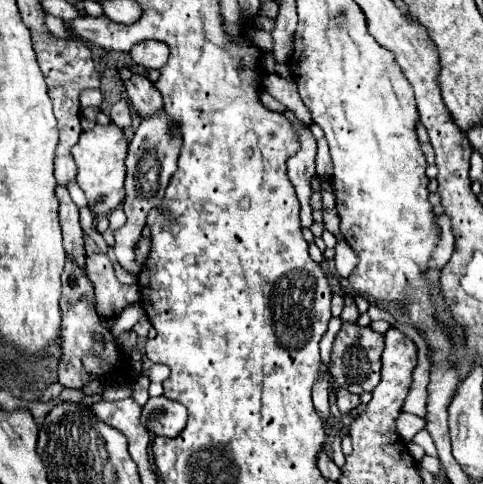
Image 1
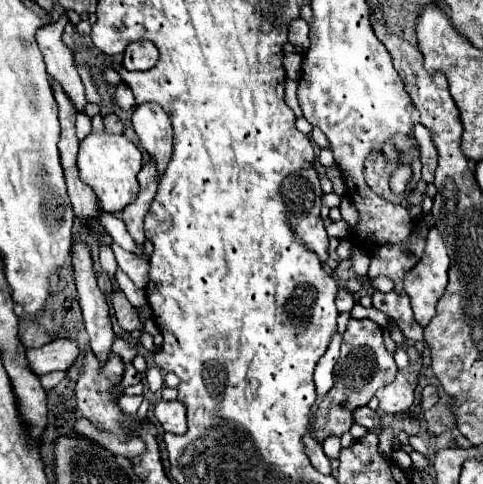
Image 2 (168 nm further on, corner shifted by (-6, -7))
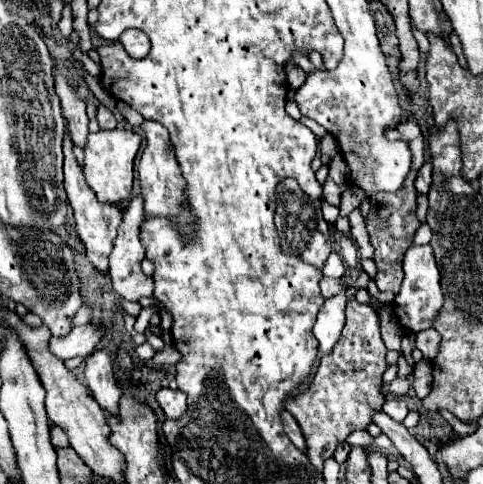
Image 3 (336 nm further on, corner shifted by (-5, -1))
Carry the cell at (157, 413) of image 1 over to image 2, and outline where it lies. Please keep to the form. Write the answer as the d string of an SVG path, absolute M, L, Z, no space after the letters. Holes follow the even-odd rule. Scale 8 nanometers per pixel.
M160 401L154 407L154 415L164 431L174 435L186 433L186 407L180 401Z

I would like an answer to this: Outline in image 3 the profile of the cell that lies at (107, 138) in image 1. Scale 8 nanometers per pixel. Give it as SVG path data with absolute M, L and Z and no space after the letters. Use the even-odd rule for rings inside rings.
M113 129L113 131L99 131L91 133L87 147L85 147L85 165L83 173L87 185L97 193L101 203L123 203L131 197L133 191L133 161L139 151L141 137L127 129Z

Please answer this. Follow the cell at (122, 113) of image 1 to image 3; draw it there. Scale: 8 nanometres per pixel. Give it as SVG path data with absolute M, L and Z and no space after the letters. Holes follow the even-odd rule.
M99 103L99 111L97 111L97 121L99 121L101 129L115 129L117 127L115 115L105 105L101 105L101 103Z

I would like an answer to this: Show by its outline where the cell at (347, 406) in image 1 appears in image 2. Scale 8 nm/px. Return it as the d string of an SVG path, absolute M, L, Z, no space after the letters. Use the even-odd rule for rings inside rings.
M358 407L352 411L352 417L354 417L354 423L366 427L366 429L374 429L376 425L380 425L380 419L376 415L376 411L372 411L370 407Z

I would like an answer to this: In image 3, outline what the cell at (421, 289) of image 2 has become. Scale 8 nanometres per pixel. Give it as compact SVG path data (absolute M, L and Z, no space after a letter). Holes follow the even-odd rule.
M411 245L411 249L407 249L403 257L403 271L405 271L405 279L401 283L399 293L395 295L393 315L397 317L403 329L419 333L423 329L433 327L435 317L443 307L443 291L439 283L439 269L433 259L433 249L429 245Z

